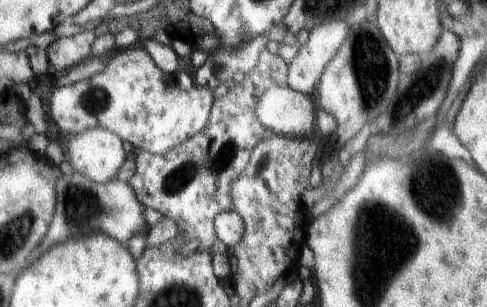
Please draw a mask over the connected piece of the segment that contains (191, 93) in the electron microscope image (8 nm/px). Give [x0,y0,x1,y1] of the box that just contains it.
[50,45,215,155]

